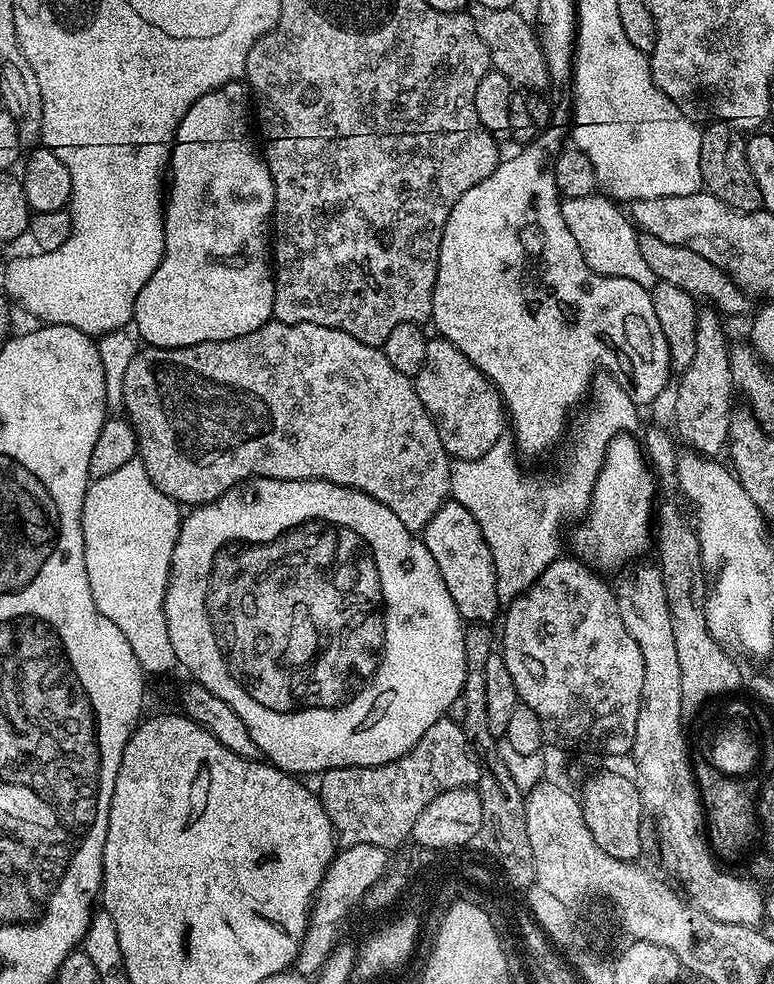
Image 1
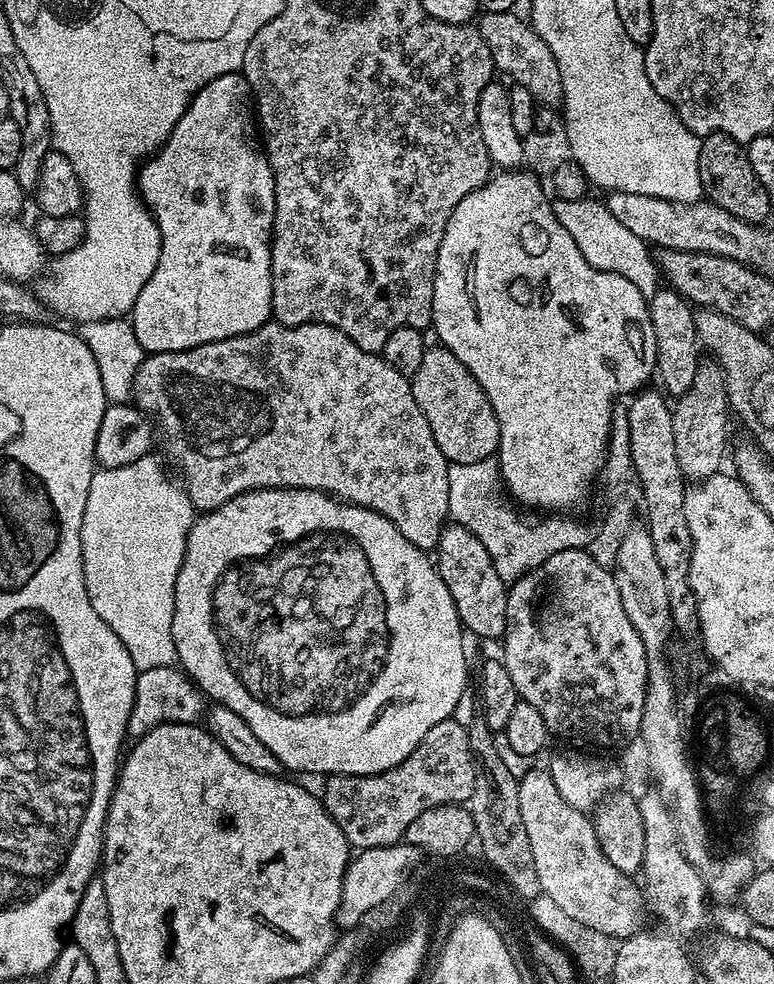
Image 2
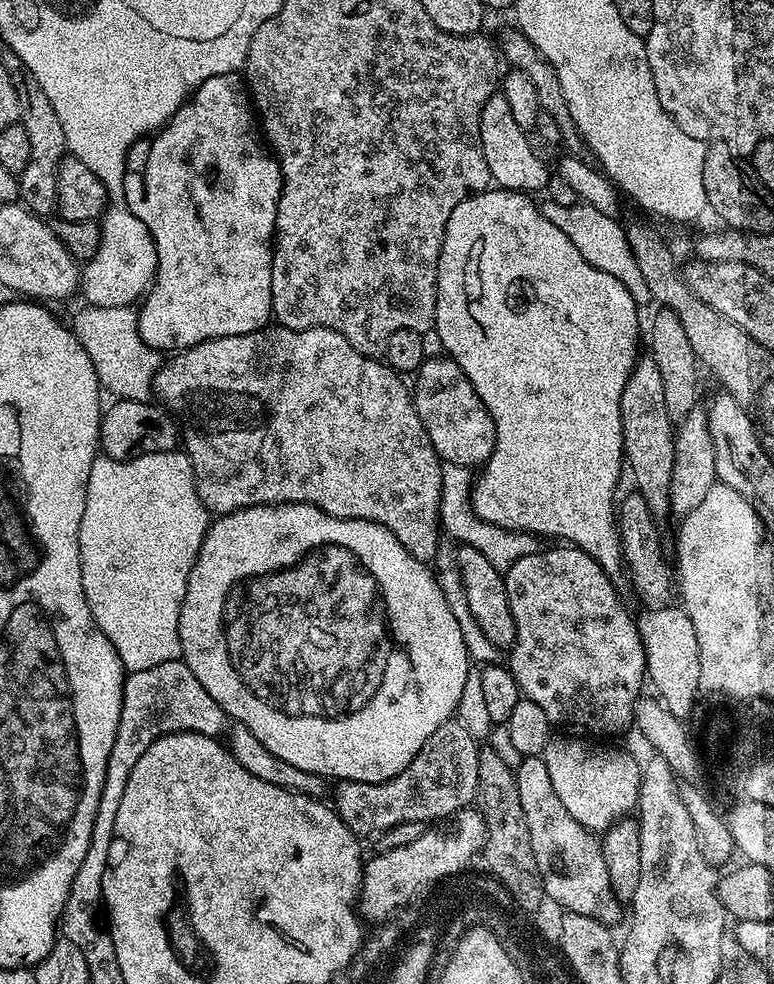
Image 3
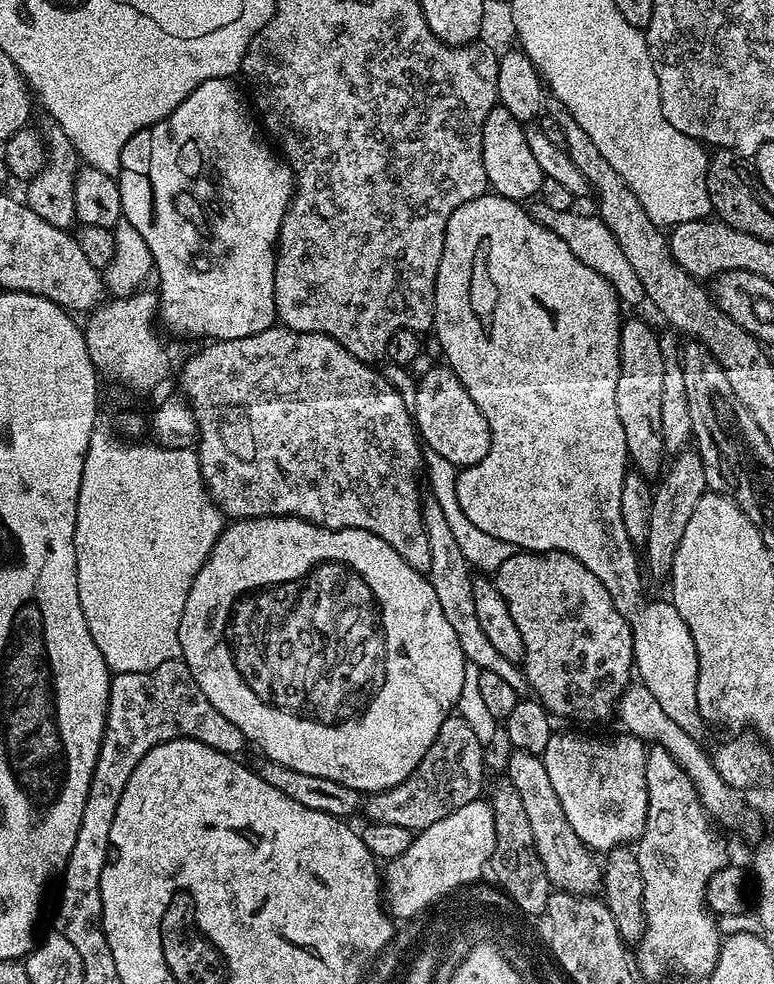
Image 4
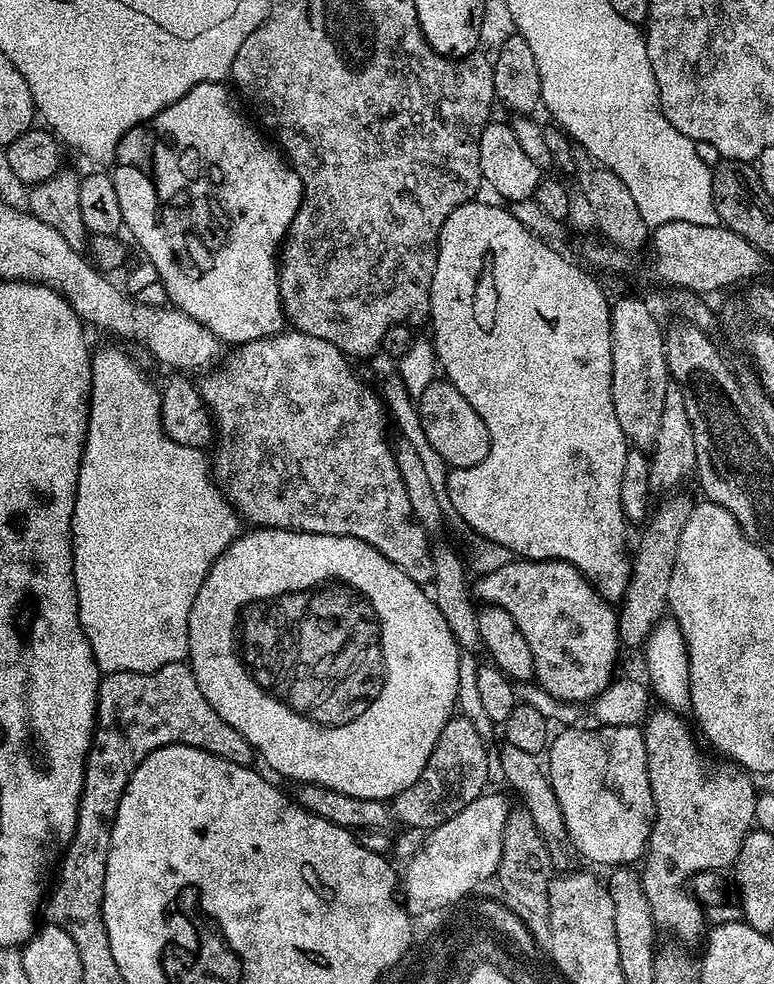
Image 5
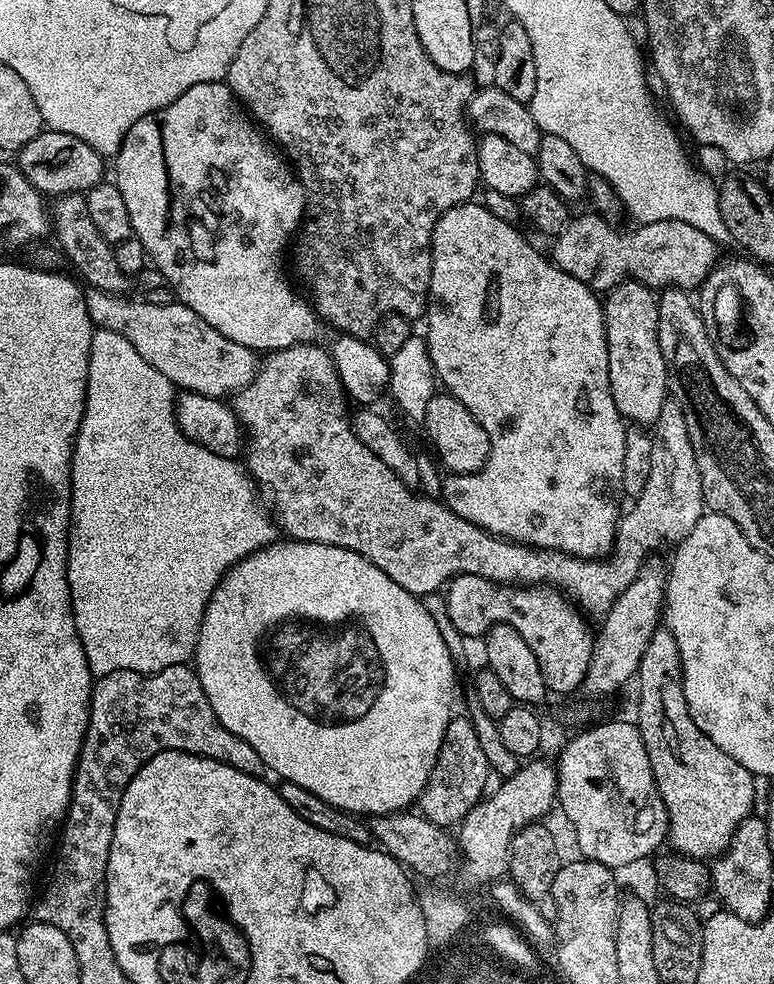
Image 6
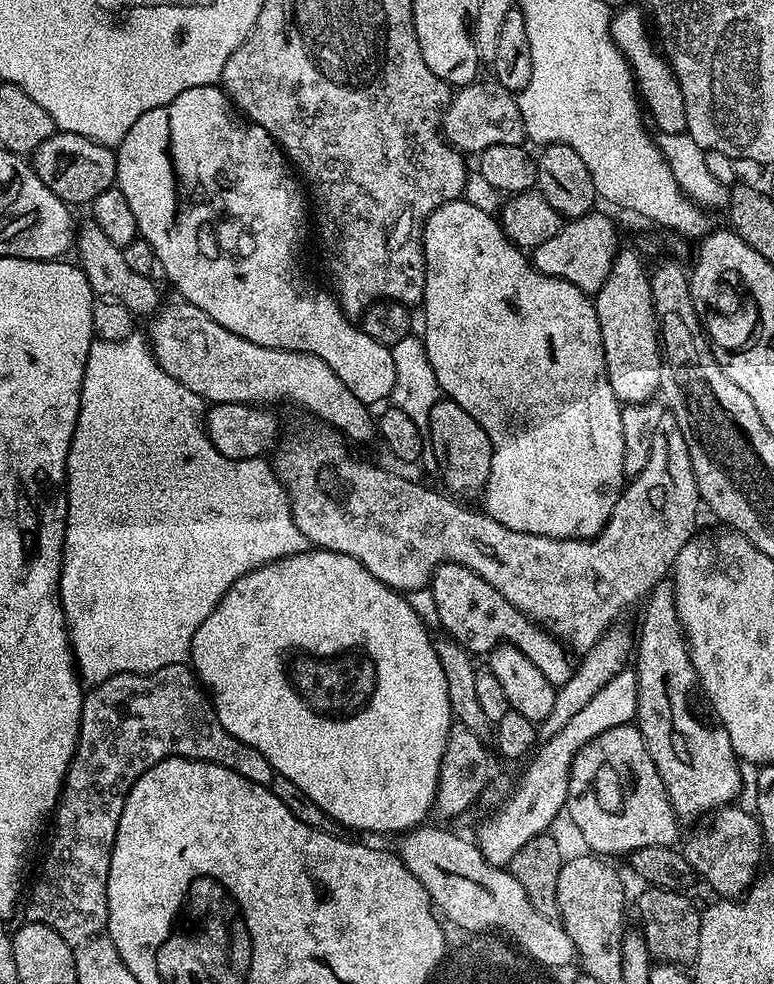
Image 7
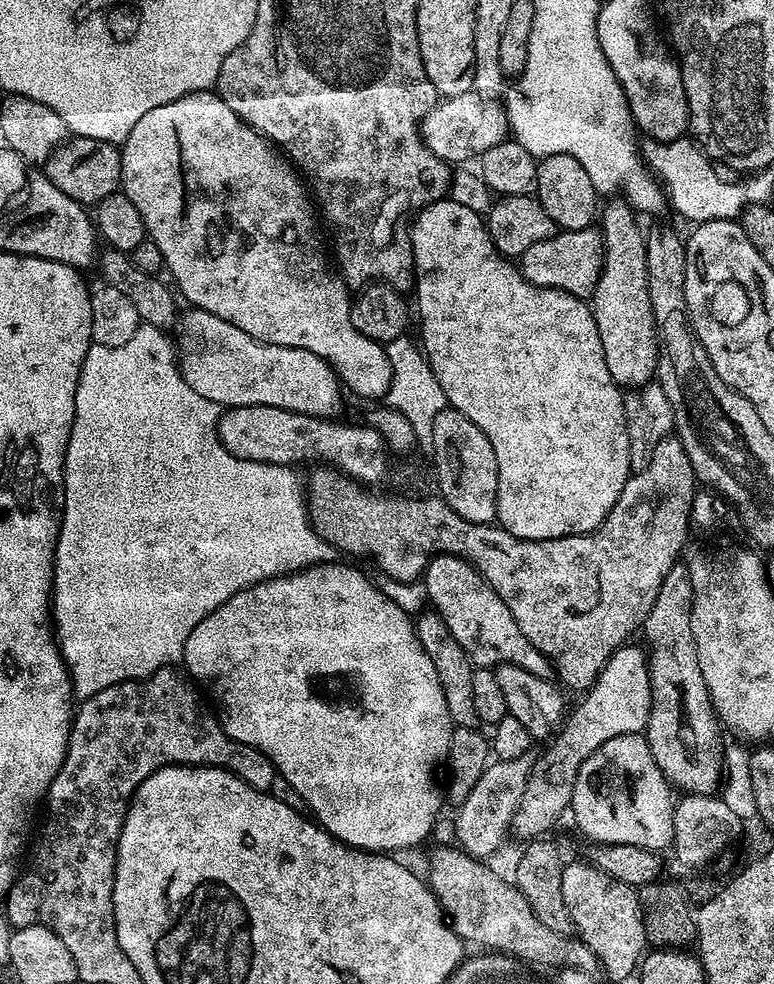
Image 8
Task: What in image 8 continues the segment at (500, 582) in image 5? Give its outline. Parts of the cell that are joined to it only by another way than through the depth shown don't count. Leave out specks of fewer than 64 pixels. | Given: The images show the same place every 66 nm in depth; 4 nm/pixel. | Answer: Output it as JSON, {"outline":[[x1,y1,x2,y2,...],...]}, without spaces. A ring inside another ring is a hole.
{"outline":[[449,552,432,557,424,571,422,583,428,595,428,604,442,618,442,622,450,626,450,634,458,638,458,646,466,650,473,662,479,661,484,666,513,664,530,674,538,674,538,678,553,679,548,656,538,650,534,642,522,634,522,630,518,630,518,622,514,622,514,614,506,610,506,602,494,594,492,587,463,558,452,556]]}

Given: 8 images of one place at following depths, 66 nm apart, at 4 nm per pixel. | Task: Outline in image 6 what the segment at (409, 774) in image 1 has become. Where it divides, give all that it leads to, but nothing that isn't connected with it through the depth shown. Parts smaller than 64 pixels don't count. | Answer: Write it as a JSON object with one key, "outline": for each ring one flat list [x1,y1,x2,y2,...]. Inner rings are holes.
{"outline":[[464,714,453,715,452,720,446,726,446,734,436,759,436,765,432,767,430,778,420,795,419,815,445,830,451,829,451,824,459,825,464,815,475,804,479,804,485,795,488,770,486,754,482,751,482,745,478,743,478,734,474,734,471,720]]}

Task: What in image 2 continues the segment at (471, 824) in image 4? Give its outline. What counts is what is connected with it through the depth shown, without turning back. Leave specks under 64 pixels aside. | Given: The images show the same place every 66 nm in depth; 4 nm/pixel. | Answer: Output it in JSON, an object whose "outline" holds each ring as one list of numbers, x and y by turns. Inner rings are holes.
{"outline":[[405,842,382,846,381,848,361,848,348,861,344,875,344,885,340,894,338,920,345,929,350,929,360,922,367,911,380,909,401,891,405,869,421,863,420,849]]}

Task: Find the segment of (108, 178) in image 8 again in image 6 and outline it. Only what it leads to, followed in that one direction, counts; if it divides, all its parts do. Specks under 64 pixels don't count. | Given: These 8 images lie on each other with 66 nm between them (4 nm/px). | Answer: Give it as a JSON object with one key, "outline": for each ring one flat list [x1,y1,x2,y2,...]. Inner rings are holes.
{"outline":[[45,130,31,142,26,142,18,153,18,167,22,175,45,197,64,196,67,192,86,194,105,179,105,157,91,148,82,138,74,138,74,134,62,134]]}

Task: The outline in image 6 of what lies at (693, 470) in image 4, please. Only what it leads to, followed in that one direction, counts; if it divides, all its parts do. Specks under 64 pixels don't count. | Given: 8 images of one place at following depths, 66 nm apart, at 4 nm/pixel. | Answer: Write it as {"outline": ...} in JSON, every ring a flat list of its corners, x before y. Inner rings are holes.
{"outline":[[645,563,638,578,618,596,611,610,605,613,601,621,602,628,593,639,590,665,581,684,583,692,592,696,614,692,639,673,642,655,660,626,667,584,665,569,652,563]]}

